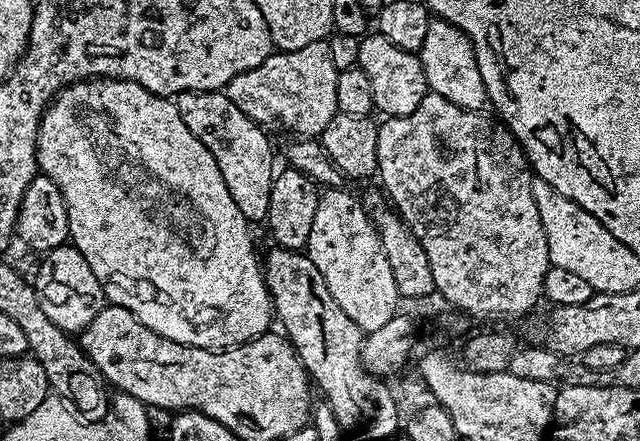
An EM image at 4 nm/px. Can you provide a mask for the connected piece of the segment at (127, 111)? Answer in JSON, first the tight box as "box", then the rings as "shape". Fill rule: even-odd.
{"box":[37,79,270,348],"shape":[[[87,79],[62,88],[53,97],[49,107],[41,113],[41,123],[37,125],[37,167],[60,188],[65,208],[69,212],[69,240],[87,260],[88,266],[91,266],[105,292],[106,301],[135,314],[135,318],[139,318],[145,328],[159,333],[164,340],[172,340],[174,344],[197,348],[197,336],[201,336],[201,346],[209,344],[205,336],[214,336],[219,330],[228,329],[229,320],[233,320],[231,331],[235,334],[246,336],[250,333],[249,304],[257,311],[259,319],[270,318],[270,298],[259,256],[257,258],[253,253],[253,240],[249,237],[250,225],[239,206],[235,206],[223,182],[223,174],[219,174],[219,166],[215,166],[215,158],[211,158],[207,146],[203,146],[203,142],[199,142],[199,138],[187,130],[172,99],[149,93],[143,86],[129,80]]]}

